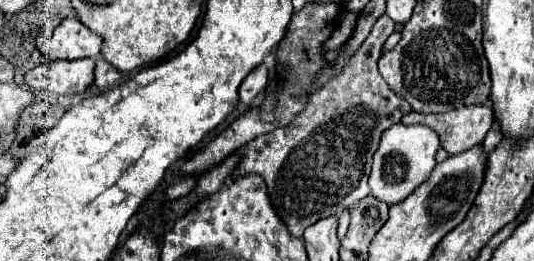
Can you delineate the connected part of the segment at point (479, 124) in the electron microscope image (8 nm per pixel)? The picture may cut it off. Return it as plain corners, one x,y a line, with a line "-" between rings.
475,104
469,108
455,108
453,112
445,114
421,114
412,111
401,122
433,128
441,138
441,146
449,154
457,154
483,142
493,122
493,110
487,104

